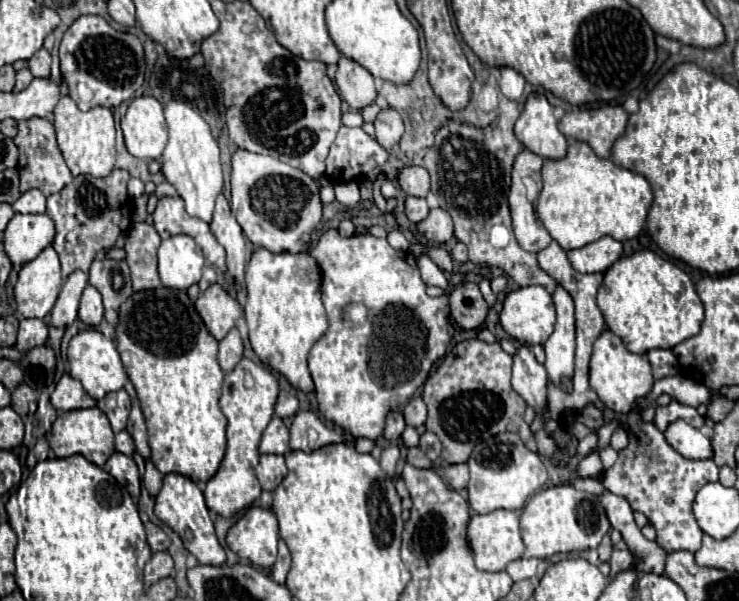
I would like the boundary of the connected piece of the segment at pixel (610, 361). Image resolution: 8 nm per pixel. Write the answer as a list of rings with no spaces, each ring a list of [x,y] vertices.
[[[610,329],[602,331],[598,339],[594,341],[590,365],[588,365],[588,375],[590,375],[590,387],[596,391],[598,399],[612,411],[616,413],[628,413],[632,409],[632,401],[636,397],[642,397],[652,389],[652,367],[648,363],[646,355],[636,355],[626,349],[622,339],[612,333]]]

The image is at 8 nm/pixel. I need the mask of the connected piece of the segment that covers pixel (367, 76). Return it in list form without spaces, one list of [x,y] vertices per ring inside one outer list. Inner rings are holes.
[[[344,55],[338,61],[334,81],[338,85],[338,93],[352,109],[362,109],[376,99],[376,85],[372,73]]]

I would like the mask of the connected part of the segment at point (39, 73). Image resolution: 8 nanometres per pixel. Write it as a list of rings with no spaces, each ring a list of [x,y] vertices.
[[[42,47],[40,51],[36,51],[30,61],[28,61],[28,67],[32,71],[34,77],[48,77],[50,75],[50,63],[52,63],[52,57],[50,53]]]

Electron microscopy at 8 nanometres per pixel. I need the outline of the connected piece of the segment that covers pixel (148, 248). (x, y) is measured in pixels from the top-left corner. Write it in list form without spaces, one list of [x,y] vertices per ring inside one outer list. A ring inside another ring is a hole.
[[[136,223],[126,231],[126,261],[132,271],[132,287],[136,289],[156,289],[160,287],[160,277],[156,269],[156,251],[162,239],[154,225]]]

